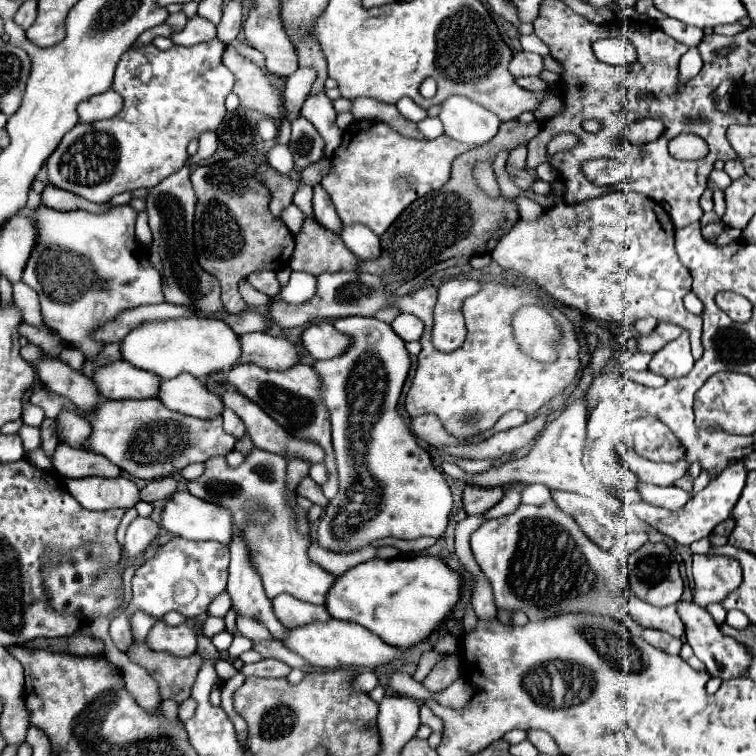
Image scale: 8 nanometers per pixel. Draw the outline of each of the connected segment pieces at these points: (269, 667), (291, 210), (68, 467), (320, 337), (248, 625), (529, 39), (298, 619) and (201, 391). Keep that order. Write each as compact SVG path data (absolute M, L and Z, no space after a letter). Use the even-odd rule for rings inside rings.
M263 659L259 663L243 665L241 673L245 677L287 677L291 667L287 667L283 661L277 659Z
M289 205L289 207L283 211L281 219L283 219L283 223L289 227L289 231L291 231L293 235L295 235L295 233L299 233L301 223L303 223L303 213L301 213L301 209L299 209L299 207Z
M59 443L55 453L53 453L53 467L57 473L63 477L79 479L79 477L119 477L121 469L107 461L107 457L97 455L93 451L85 449L75 449L65 443Z
M319 321L303 331L301 343L313 359L331 359L341 355L349 347L351 339L339 333L331 323Z
M237 617L237 629L241 635L249 637L251 641L267 641L271 639L269 631L265 627L261 627L259 623L255 623L253 619L247 619L247 617Z
M521 35L521 47L523 47L525 51L539 53L541 57L549 55L549 47L547 47L537 35Z
M281 593L279 597L273 597L271 605L273 605L275 617L285 627L307 625L311 621L327 621L329 619L329 613L327 613L325 605L311 605L307 601L299 601L295 597L289 597L287 593Z
M181 373L179 377L161 381L157 399L163 401L163 405L171 411L179 411L199 419L215 417L225 409L219 395L211 393L199 379L191 377L189 373Z

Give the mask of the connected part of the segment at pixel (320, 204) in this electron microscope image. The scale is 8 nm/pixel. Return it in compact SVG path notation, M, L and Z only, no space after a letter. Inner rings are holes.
M319 183L313 185L313 215L323 227L327 227L333 233L339 233L339 227L341 227L339 215L335 213L335 207L331 205L327 191Z

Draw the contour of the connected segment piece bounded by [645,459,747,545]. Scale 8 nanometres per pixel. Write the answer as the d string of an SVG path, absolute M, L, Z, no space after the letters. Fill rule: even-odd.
M741 459L733 461L715 479L711 479L711 483L703 491L699 491L693 499L689 499L689 503L685 503L679 511L645 505L645 521L649 521L657 531L671 537L673 541L681 545L691 545L693 541L707 537L717 523L723 523L731 517L731 509L735 507L735 501L739 501L741 497L745 479L747 479L747 471L745 471L743 461Z

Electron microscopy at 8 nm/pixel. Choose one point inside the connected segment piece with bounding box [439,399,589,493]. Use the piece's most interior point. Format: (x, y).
(555, 460)

